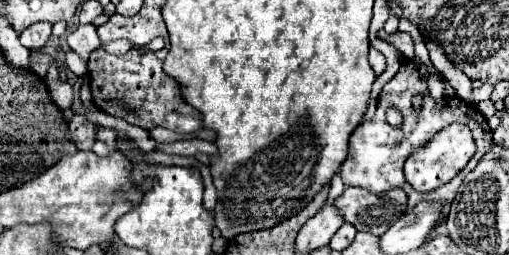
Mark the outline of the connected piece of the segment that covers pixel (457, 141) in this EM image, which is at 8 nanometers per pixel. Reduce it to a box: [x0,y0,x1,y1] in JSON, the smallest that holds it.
[405,123,476,191]

